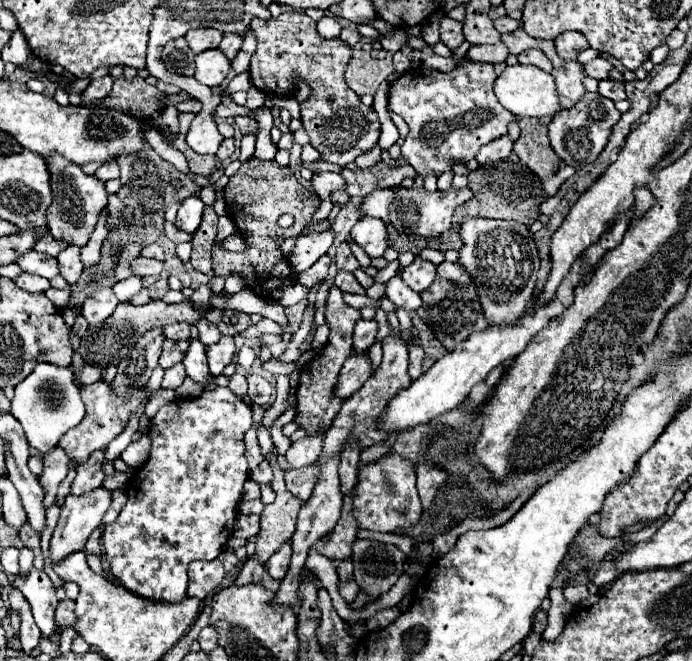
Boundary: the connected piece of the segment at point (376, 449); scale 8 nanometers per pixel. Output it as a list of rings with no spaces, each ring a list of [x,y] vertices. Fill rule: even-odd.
[[[376,444],[376,446],[370,446],[370,448],[366,448],[366,450],[362,452],[360,464],[368,464],[370,460],[378,460],[378,458],[382,458],[384,454],[388,454],[390,450],[392,450],[390,444]]]

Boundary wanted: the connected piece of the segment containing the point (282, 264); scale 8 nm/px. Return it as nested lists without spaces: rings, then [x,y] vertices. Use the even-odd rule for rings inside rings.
[[[252,158],[250,162],[244,162],[242,168],[230,178],[228,186],[224,188],[224,200],[228,208],[228,216],[236,222],[240,234],[248,242],[246,252],[228,252],[214,246],[214,270],[218,276],[230,276],[232,272],[240,272],[246,286],[252,288],[260,296],[268,296],[276,288],[286,288],[288,284],[296,282],[296,272],[292,270],[288,256],[284,256],[278,246],[280,242],[272,240],[274,234],[284,236],[298,236],[300,230],[310,222],[312,214],[320,206],[320,198],[316,198],[312,192],[308,192],[298,180],[292,176],[288,166],[278,166],[276,162],[260,162]],[[282,214],[294,216],[292,228],[278,228],[276,220]]]

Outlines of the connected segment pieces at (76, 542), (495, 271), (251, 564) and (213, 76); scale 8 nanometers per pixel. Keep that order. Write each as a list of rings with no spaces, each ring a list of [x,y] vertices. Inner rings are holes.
[[[96,488],[84,496],[66,496],[58,526],[50,540],[50,562],[56,564],[74,552],[80,552],[84,540],[102,524],[108,506],[110,490],[106,488]]]
[[[470,218],[462,224],[460,236],[464,240],[460,264],[466,266],[476,282],[486,320],[490,324],[508,324],[516,320],[534,300],[536,274],[540,268],[538,250],[528,226],[510,220]]]
[[[250,556],[246,560],[246,564],[242,566],[236,584],[238,586],[244,586],[244,584],[262,584],[264,588],[268,588],[272,592],[276,592],[276,588],[280,588],[280,582],[278,580],[272,580],[270,576],[266,576],[264,564],[260,564],[254,556]]]
[[[208,50],[196,56],[194,60],[194,78],[204,86],[220,86],[230,70],[228,58],[218,50]]]

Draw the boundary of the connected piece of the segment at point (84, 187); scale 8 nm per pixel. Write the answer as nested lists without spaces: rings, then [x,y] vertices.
[[[46,156],[48,170],[52,174],[52,204],[46,212],[46,226],[56,240],[64,240],[74,246],[84,246],[96,228],[102,208],[108,204],[108,192],[102,180],[82,172],[78,164],[68,164],[64,156]]]

